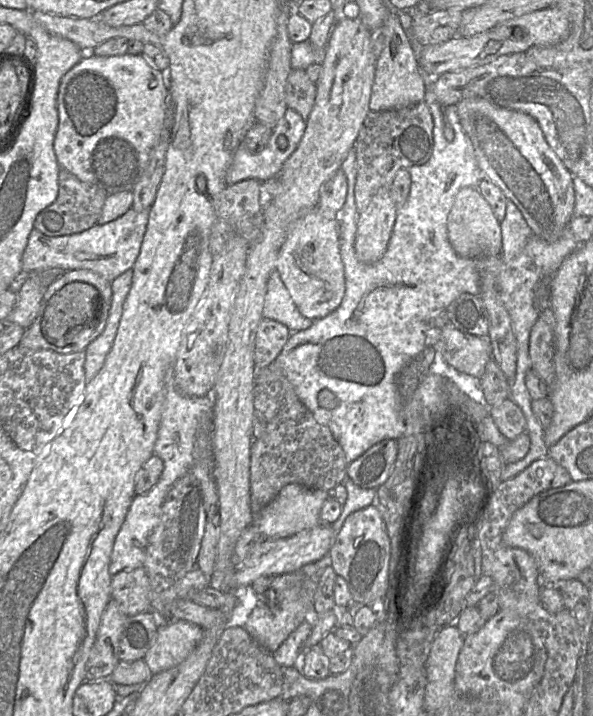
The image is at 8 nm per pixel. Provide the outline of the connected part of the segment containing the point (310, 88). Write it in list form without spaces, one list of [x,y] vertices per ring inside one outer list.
[[[291,70],[286,81],[285,93],[287,106],[307,122],[315,104],[317,87],[309,79],[306,70]]]

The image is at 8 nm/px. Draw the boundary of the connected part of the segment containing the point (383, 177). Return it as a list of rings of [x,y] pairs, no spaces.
[[[425,101],[399,109],[369,112],[354,146],[357,170],[354,193],[359,214],[380,188],[392,184],[399,170],[407,170],[429,160],[434,146],[433,128],[433,117]]]

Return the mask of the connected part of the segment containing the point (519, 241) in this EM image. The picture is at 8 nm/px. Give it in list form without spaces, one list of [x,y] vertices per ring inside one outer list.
[[[507,197],[505,204],[505,215],[499,222],[502,242],[501,258],[511,260],[524,248],[532,232],[520,210]]]

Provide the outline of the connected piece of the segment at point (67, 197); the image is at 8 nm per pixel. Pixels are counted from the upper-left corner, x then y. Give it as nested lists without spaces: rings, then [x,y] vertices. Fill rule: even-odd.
[[[61,167],[58,172],[58,183],[57,199],[36,216],[34,229],[46,236],[58,237],[78,234],[98,224],[107,193],[96,185],[80,181]]]

